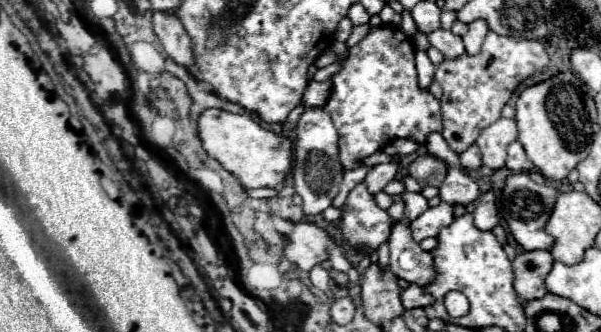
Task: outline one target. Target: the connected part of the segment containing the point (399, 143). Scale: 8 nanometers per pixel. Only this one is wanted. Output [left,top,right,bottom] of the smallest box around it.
[385,139,421,155]

